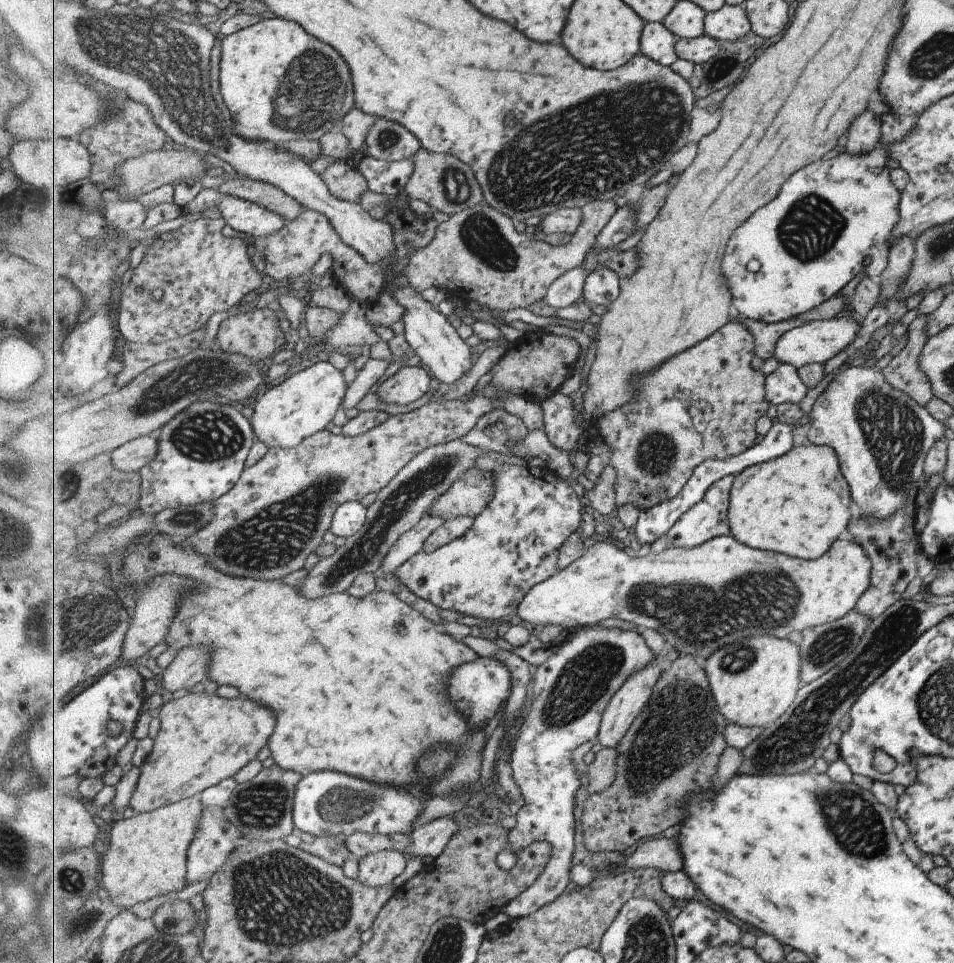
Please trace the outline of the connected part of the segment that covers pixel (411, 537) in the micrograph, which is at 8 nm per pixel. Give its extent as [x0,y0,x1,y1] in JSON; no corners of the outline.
[381,513,447,573]

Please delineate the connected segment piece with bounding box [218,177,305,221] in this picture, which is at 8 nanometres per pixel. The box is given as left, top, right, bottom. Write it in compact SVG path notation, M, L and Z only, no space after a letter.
M228 178L218 187L218 191L225 194L233 194L237 198L247 198L255 204L267 207L267 210L282 214L288 221L295 220L305 212L305 206L301 206L291 194L277 188L274 184L260 180L241 178Z

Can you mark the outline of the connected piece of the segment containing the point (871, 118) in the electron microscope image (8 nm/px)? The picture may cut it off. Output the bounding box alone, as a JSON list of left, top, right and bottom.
[847,112,880,154]

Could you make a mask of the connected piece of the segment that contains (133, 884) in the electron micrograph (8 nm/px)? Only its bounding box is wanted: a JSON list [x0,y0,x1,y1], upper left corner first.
[100,797,205,909]

